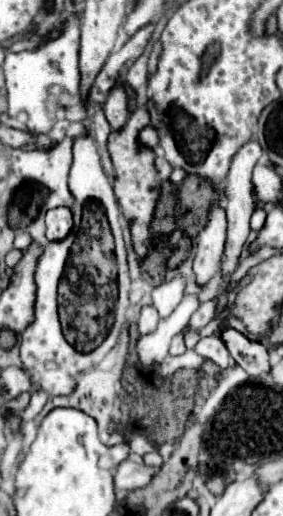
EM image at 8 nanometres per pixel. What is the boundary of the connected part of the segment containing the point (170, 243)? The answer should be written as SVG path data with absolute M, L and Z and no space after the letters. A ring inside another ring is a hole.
M136 108L132 112L132 116L128 118L126 126L120 130L120 132L112 132L110 138L108 138L108 150L110 150L110 156L112 156L112 164L114 164L114 180L112 180L112 186L114 186L114 194L120 202L120 208L122 208L122 216L126 218L128 226L130 226L130 236L132 236L132 246L134 246L134 252L140 260L144 260L152 250L158 250L166 256L170 256L176 248L178 248L178 242L184 238L182 230L174 230L170 232L168 236L162 236L160 242L154 242L152 240L152 230L150 230L150 224L154 220L154 210L156 210L156 204L158 204L158 198L160 198L160 188L158 188L158 168L156 168L156 152L150 150L150 148L142 148L142 152L138 154L136 152L136 138L138 138L138 132L142 128L146 128L150 124L150 116L148 116L148 110L146 108Z

